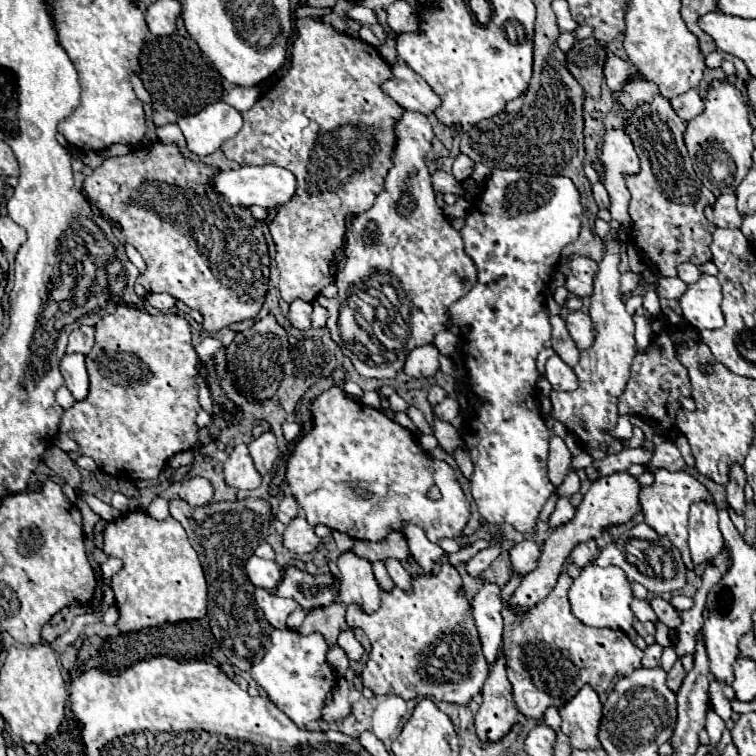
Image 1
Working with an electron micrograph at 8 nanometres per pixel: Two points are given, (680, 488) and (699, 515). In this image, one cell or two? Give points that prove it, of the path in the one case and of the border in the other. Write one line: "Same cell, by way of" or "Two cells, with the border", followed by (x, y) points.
Two cells, with the border (696, 569), (691, 559), (689, 544), (687, 543), (689, 538), (688, 514), (690, 506), (694, 502), (699, 502), (701, 499), (711, 499)

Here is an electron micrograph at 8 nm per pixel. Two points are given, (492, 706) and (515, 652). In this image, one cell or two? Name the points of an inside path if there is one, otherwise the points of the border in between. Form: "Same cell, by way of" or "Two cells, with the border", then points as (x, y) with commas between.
Two cells, with the border (501, 653), (508, 659), (508, 680), (512, 684), (514, 702), (517, 704), (520, 716)

